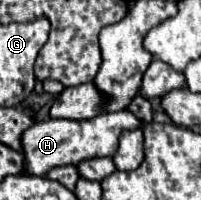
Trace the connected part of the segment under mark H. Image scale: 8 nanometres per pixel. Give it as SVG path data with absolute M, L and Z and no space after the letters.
M105 112L91 120L45 120L35 122L21 134L23 148L23 172L31 176L45 176L55 166L79 164L81 160L97 158L97 156L113 156L119 146L119 134L123 130L133 130L135 126L143 126L131 112Z

